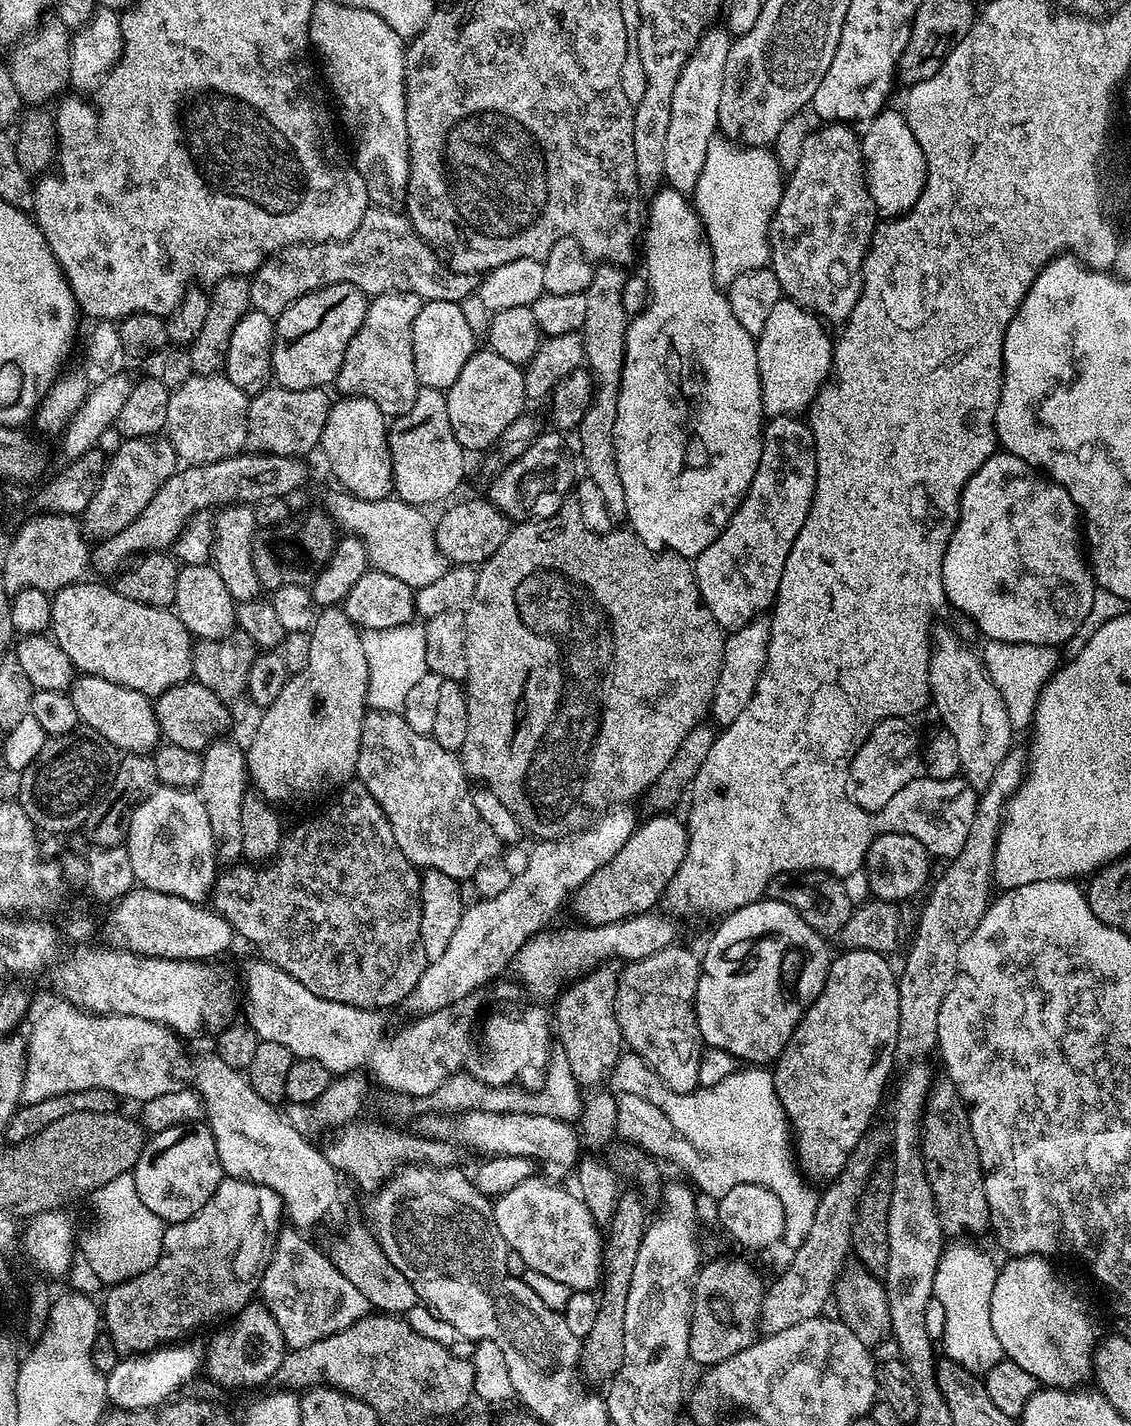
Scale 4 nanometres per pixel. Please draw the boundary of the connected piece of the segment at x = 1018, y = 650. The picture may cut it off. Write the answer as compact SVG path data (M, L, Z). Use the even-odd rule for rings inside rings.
M988 640L984 644L984 652L982 651L984 667L995 688L1002 694L1013 729L1027 729L1036 712L1041 690L1059 667L1057 654L1059 651L1053 645L1046 644L1004 643L1001 640Z

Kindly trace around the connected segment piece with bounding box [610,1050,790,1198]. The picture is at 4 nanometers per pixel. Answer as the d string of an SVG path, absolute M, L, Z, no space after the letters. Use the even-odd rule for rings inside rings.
M628 1050L612 1069L610 1084L611 1080L610 1088L616 1097L616 1132L653 1158L665 1156L668 1160L676 1160L678 1167L685 1168L692 1175L691 1183L706 1195L719 1198L724 1184L732 1184L732 1180L756 1172L756 1168L748 1164L752 1156L764 1156L764 1152L772 1152L772 1148L780 1152L780 1148L790 1142L790 1125L776 1093L776 1077L767 1067L740 1066L730 1078L722 1078L718 1086L700 1088L695 1092L675 1092L662 1083L640 1055Z

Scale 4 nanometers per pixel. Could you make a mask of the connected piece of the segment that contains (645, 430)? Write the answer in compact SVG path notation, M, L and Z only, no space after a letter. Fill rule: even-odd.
M664 186L651 197L652 205L646 208L646 227L642 232L642 256L644 252L644 268L648 287L647 304L644 309L631 317L628 322L626 346L624 347L624 365L620 371L620 389L618 390L618 418L614 418L614 450L618 462L618 474L622 478L622 490L626 490L626 520L629 520L631 531L653 552L670 551L678 556L695 558L710 546L722 534L722 530L736 513L736 507L742 502L750 482L754 478L754 470L758 470L758 458L762 458L764 445L762 433L766 423L762 406L762 390L758 374L758 354L753 336L746 334L734 318L734 310L730 310L730 302L717 284L712 273L712 248L708 237L704 235L704 224L700 215L691 203L688 204L681 193Z

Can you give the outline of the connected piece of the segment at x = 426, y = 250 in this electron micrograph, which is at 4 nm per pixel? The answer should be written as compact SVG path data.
M370 206L366 214L362 214L362 222L358 222L358 230L354 230L350 238L331 240L325 244L291 244L269 256L263 266L252 273L248 282L252 308L275 318L298 298L331 284L353 284L369 297L380 296L383 292L409 292L418 294L425 302L437 300L459 304L477 291L477 277L466 272L452 271L441 257L440 260L436 257L436 252L433 245L426 243L412 229L412 224L403 211Z

